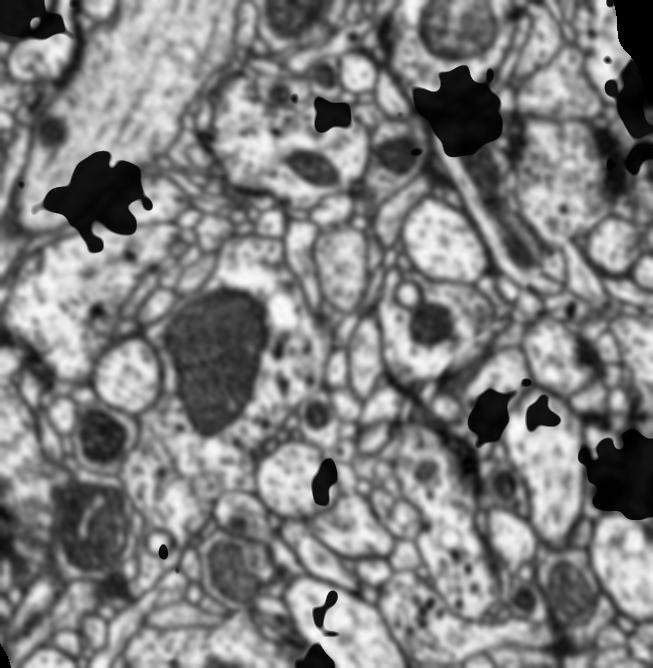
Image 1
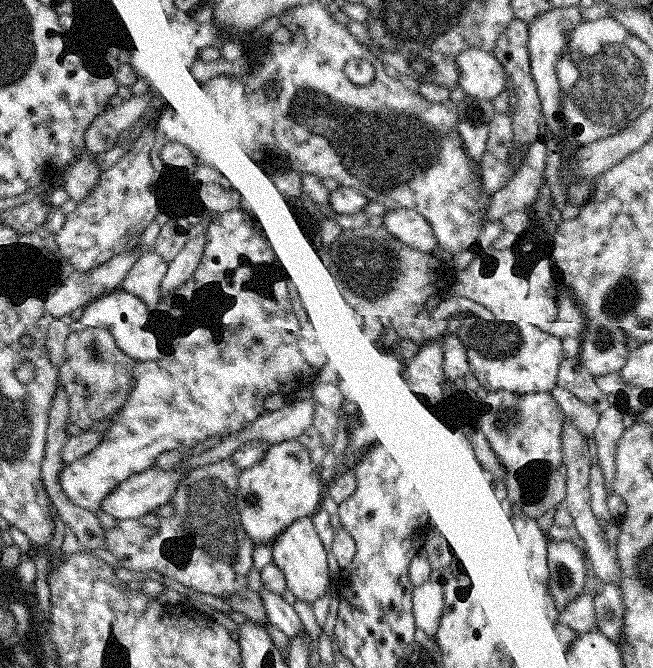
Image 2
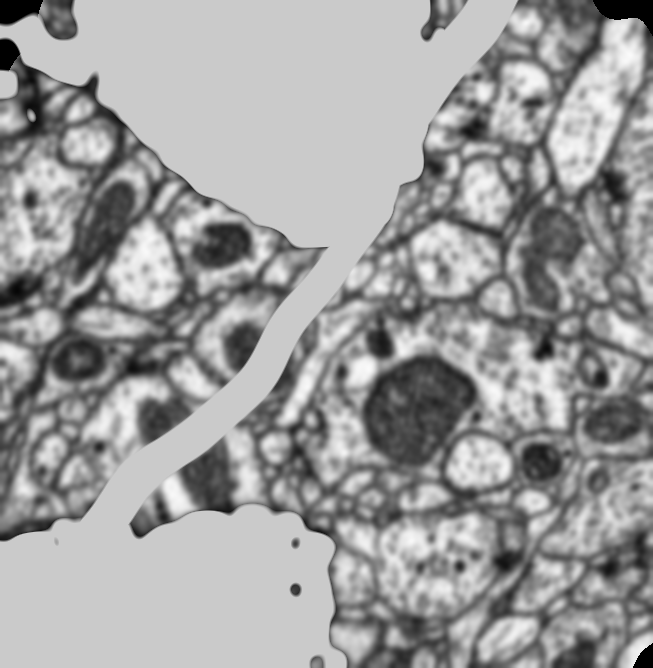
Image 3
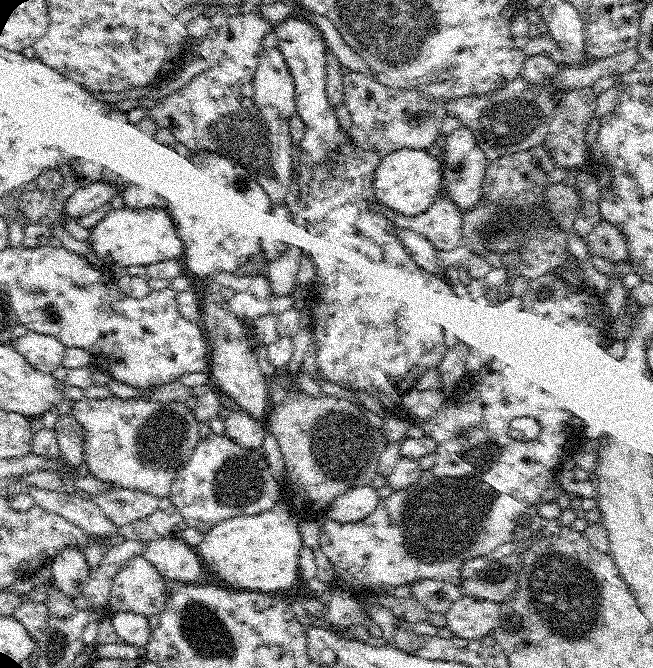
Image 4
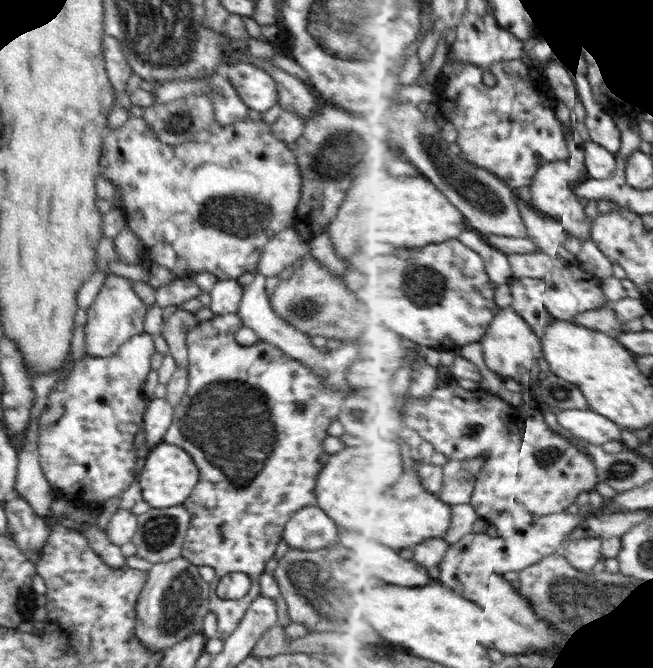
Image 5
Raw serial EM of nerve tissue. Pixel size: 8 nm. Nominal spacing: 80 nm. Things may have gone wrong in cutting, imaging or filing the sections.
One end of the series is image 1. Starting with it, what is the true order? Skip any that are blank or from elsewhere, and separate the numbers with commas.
1, 5, 3, 2, 4

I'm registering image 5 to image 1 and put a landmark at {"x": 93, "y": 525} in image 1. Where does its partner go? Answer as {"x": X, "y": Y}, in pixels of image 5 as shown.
{"x": 162, "y": 605}

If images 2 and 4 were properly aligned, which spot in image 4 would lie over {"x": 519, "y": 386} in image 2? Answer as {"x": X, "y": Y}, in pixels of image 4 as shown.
{"x": 187, "y": 464}

